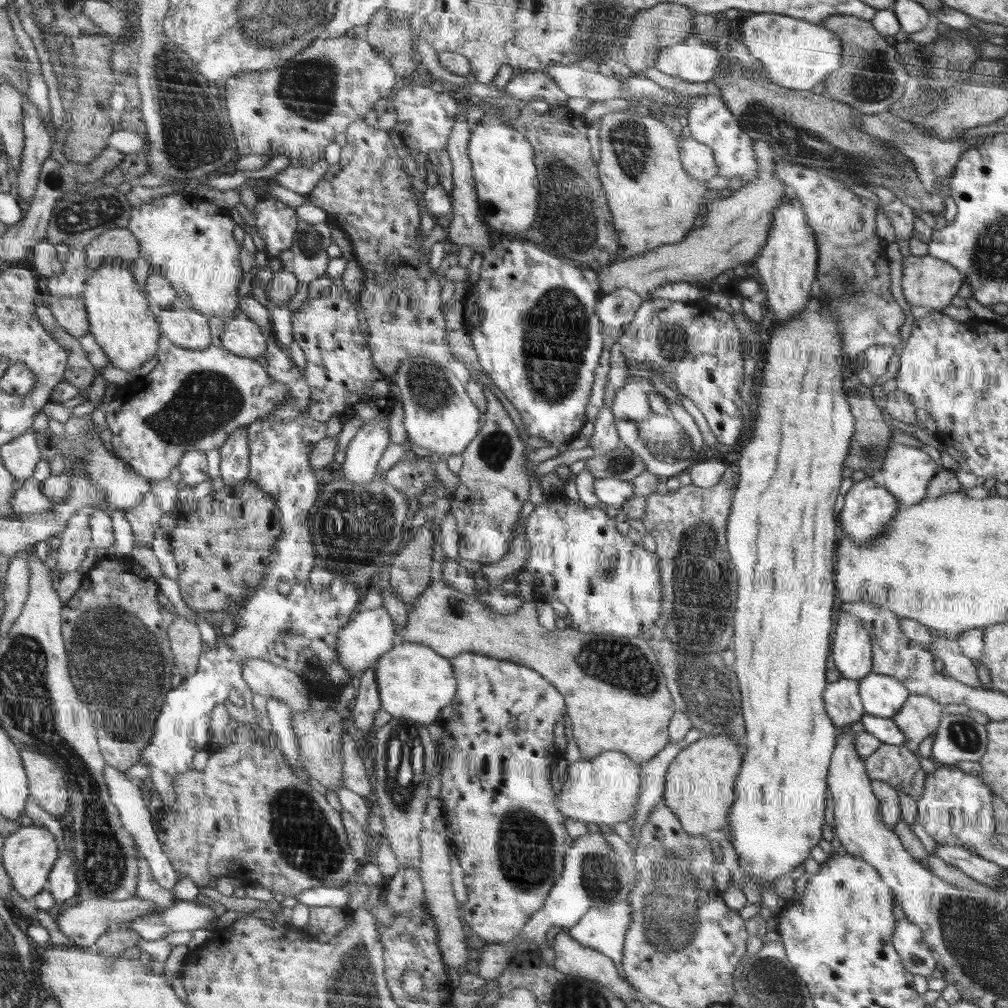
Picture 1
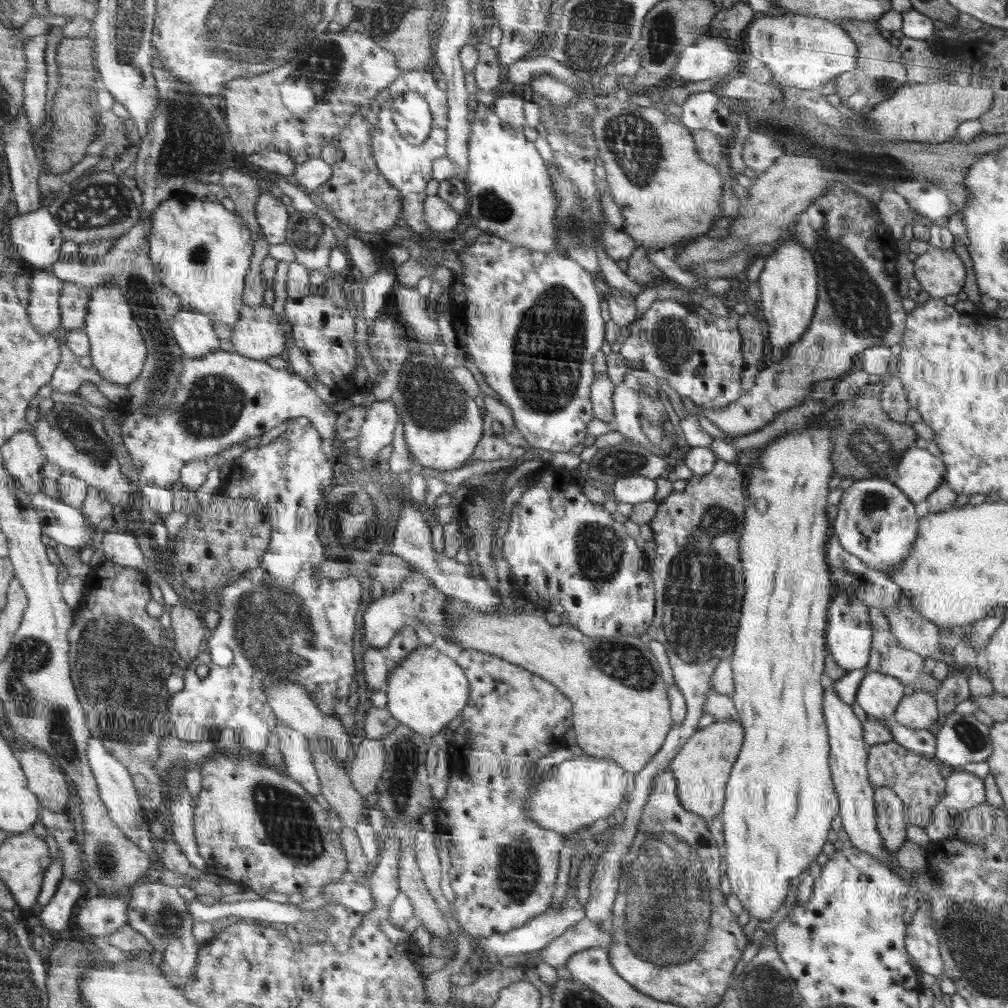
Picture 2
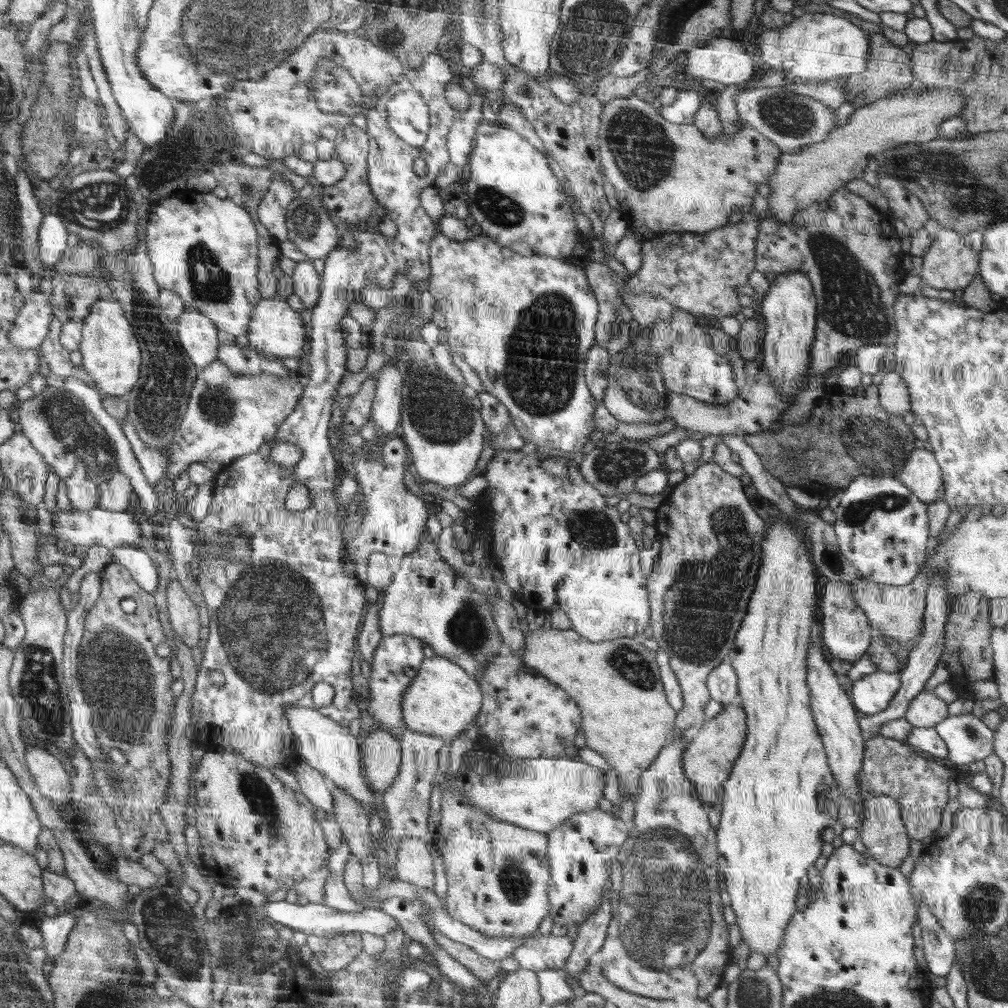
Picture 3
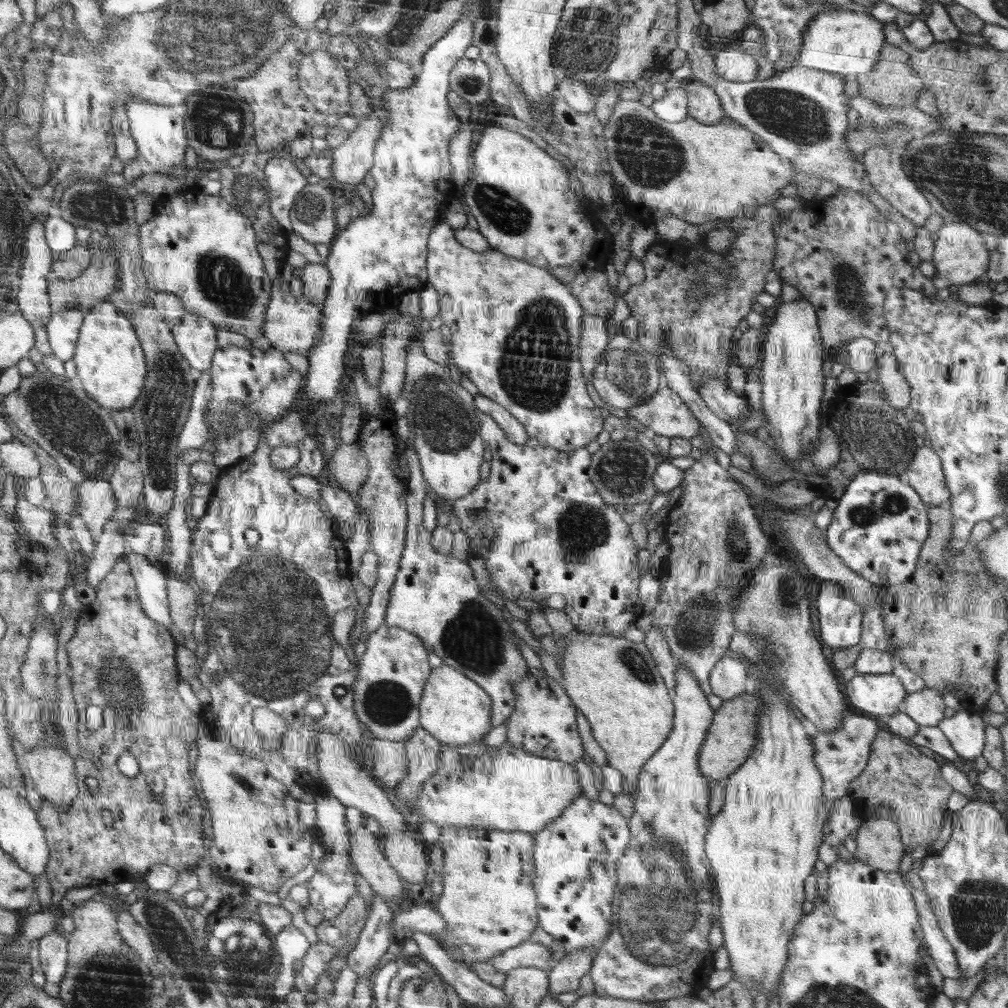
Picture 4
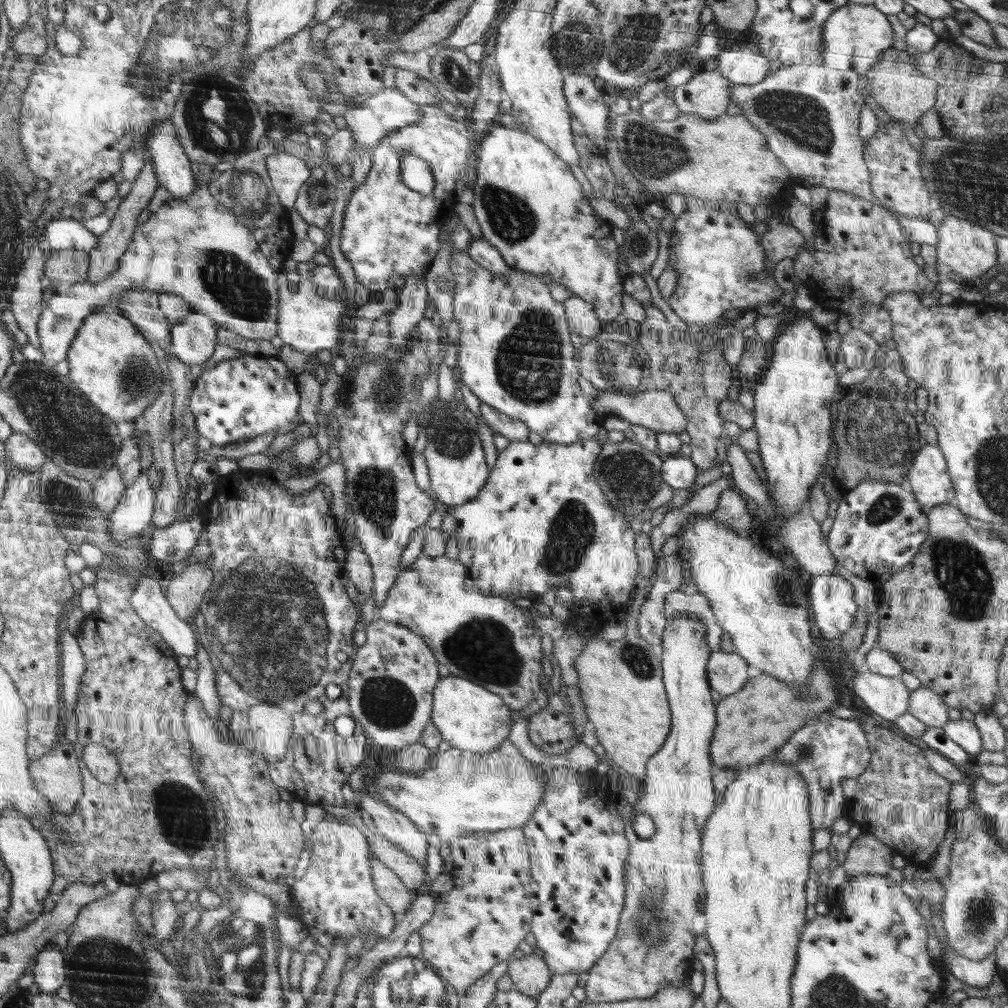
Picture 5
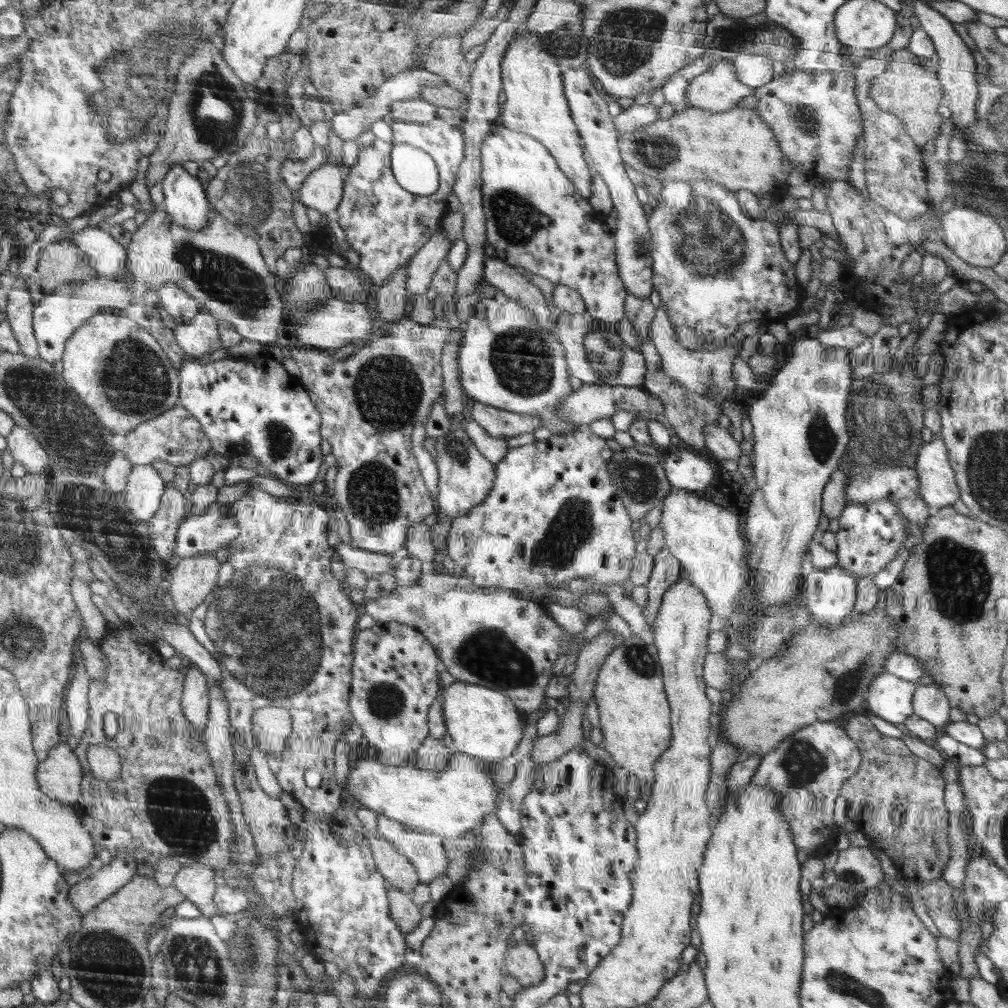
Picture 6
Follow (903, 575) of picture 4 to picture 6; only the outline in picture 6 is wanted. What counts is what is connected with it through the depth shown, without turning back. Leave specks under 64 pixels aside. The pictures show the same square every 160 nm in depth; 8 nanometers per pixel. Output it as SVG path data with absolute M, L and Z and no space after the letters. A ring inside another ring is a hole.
M892 498L864 504L850 503L850 506L845 506L838 522L840 530L835 533L838 543L838 550L834 554L837 557L835 564L850 571L857 579L873 576L894 561L907 536L902 516Z

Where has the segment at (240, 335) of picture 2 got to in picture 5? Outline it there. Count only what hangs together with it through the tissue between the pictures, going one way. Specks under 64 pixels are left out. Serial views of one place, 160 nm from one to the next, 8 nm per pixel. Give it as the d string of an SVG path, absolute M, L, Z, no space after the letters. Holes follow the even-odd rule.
M285 272L278 275L278 293L281 294L278 306L278 338L283 344L306 355L318 353L320 350L330 349L338 344L338 320L344 314L342 302L336 299L326 299L317 294L317 286L310 279L302 279L296 292L290 290L290 282Z

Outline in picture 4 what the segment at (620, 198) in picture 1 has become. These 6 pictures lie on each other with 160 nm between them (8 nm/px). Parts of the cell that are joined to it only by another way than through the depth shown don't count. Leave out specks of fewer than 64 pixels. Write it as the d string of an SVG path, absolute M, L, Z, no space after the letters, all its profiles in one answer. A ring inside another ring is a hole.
M619 100L614 105L607 123L603 126L603 136L606 142L607 159L614 182L619 184L621 189L626 192L625 200L629 203L642 204L646 208L650 208L650 220L655 220L654 223L665 216L671 215L681 218L684 222L688 222L688 224L704 224L704 222L716 222L716 220L726 220L726 218L732 218L732 216L736 217L736 214L740 212L740 206L744 206L744 204L749 204L756 208L772 204L777 198L781 197L780 190L791 184L795 176L793 166L788 159L773 152L762 138L759 138L754 132L750 132L750 130L730 118L724 118L714 125L702 124L701 121L690 116L680 122L670 123L658 118L650 107L646 107L640 101Z

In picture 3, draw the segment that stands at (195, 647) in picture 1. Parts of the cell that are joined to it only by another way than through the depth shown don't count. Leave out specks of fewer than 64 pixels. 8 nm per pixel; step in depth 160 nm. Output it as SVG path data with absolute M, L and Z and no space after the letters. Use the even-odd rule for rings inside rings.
M172 578L167 586L168 618L174 633L191 649L198 645L200 640L198 638L200 620L198 620L198 610L192 604L193 598L188 598L182 587L176 578Z

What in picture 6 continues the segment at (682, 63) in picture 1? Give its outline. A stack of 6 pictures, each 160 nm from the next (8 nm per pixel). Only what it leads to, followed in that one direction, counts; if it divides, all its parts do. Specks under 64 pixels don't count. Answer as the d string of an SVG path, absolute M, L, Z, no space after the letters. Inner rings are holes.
M736 56L730 62L734 67L736 79L752 89L772 82L775 77L775 74L772 74L772 60L766 56Z

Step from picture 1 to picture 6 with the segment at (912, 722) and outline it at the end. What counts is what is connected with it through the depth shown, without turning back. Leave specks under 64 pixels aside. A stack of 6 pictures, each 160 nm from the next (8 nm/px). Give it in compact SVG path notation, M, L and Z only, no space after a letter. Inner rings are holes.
M936 684L918 686L913 694L913 714L943 729L948 723L951 709L948 697Z

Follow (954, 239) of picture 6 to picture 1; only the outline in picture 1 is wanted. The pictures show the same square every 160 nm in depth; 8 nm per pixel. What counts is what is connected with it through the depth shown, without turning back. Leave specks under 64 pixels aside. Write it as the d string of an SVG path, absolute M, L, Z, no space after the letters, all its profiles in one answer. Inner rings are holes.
M930 255L904 257L902 268L902 291L905 299L914 306L928 306L928 308L943 310L951 304L950 301L957 296L956 293L964 283L963 272L945 260Z

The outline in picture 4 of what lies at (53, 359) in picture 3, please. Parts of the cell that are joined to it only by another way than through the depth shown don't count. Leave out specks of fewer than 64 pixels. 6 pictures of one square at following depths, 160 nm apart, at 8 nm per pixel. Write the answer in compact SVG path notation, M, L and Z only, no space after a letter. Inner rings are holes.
M32 222L30 224L30 236L26 240L26 256L24 256L24 264L22 264L19 270L20 280L20 292L15 296L16 304L19 306L19 310L32 325L35 334L35 343L33 348L40 351L43 356L52 355L52 347L50 346L47 337L47 324L50 320L51 311L48 298L48 274L52 270L52 263L54 261L54 254L50 250L48 243L45 239L45 226L42 226L40 222Z

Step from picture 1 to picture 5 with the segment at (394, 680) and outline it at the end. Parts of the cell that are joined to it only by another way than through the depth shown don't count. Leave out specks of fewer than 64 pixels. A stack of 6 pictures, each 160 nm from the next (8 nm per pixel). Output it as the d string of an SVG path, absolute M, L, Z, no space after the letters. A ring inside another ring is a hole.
M454 675L442 677L442 684L433 690L434 726L443 740L460 750L490 752L510 740L510 730L514 726L513 710L505 704L501 696L474 684L473 681Z

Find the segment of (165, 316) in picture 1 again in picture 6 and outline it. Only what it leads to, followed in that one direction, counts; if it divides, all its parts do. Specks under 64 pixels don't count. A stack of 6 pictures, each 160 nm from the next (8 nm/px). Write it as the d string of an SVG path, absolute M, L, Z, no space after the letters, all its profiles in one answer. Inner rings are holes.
M208 311L199 312L188 324L173 328L179 347L190 357L204 360L204 354L211 354L220 348L216 330L216 318Z

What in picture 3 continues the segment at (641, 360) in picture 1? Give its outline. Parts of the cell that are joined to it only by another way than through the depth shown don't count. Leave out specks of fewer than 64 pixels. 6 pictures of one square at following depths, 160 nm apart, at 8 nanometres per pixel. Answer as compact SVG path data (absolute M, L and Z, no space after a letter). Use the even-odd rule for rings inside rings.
M675 309L669 323L658 319L651 326L649 337L645 337L642 328L639 328L638 336L631 340L631 347L637 352L648 353L653 350L657 354L657 364L667 391L691 396L708 404L724 405L736 399L738 394L738 388L734 388L732 362L716 354L712 340L706 336L702 327L694 315Z

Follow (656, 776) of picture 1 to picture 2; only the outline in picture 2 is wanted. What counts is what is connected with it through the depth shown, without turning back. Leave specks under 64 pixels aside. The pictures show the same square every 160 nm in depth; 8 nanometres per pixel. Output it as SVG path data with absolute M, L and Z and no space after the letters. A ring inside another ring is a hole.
M717 459L706 476L690 477L682 492L674 491L668 498L658 502L656 514L649 522L656 543L656 556L652 564L653 580L657 584L657 616L653 620L654 627L650 627L645 638L665 646L675 682L686 700L687 713L680 724L673 725L664 746L646 764L645 770L631 776L631 793L623 805L624 823L614 827L612 843L596 865L591 877L590 896L583 906L585 917L602 926L610 923L621 880L621 860L633 844L643 818L644 806L653 792L655 777L670 768L681 748L696 734L698 721L708 707L713 670L721 660L733 655L745 593L738 547L748 506L742 484L743 479L736 470L736 463L728 464Z

